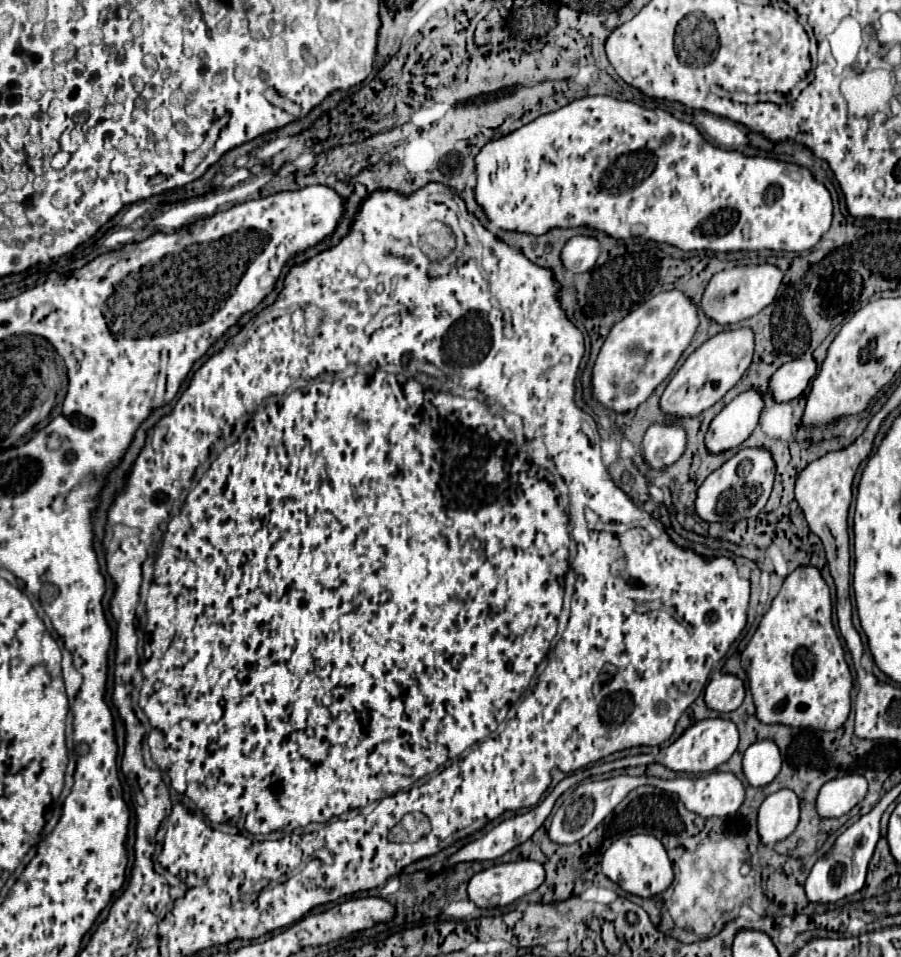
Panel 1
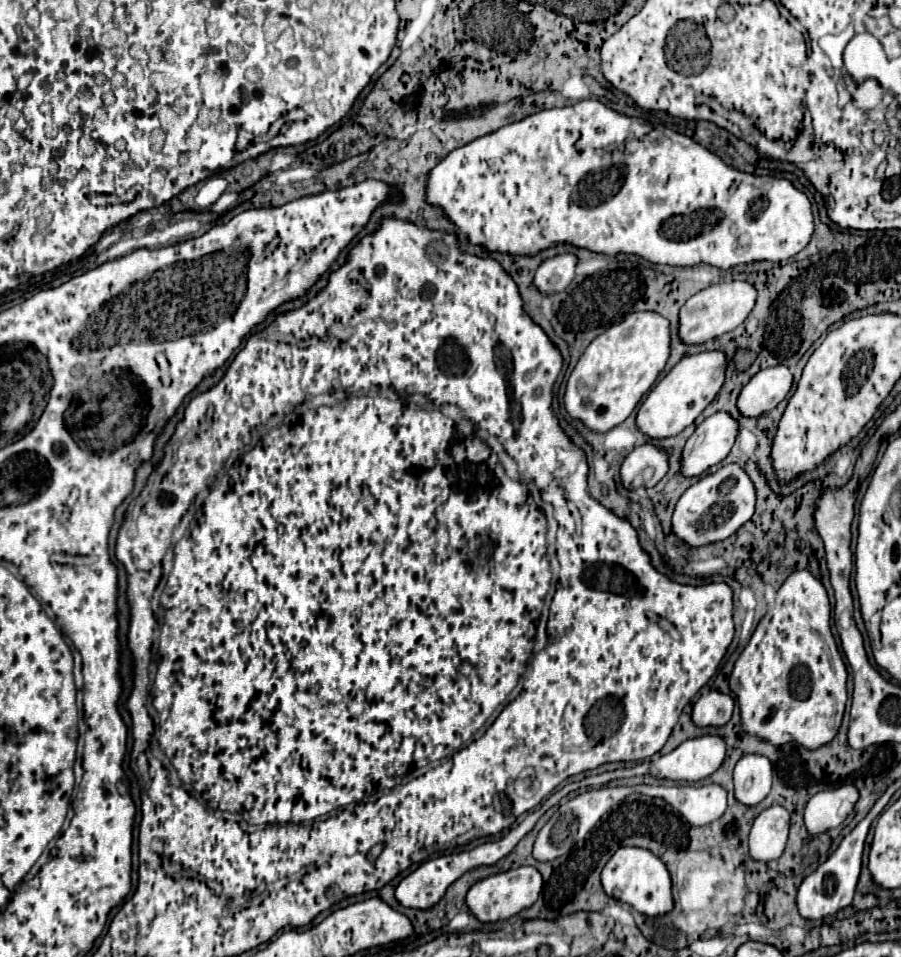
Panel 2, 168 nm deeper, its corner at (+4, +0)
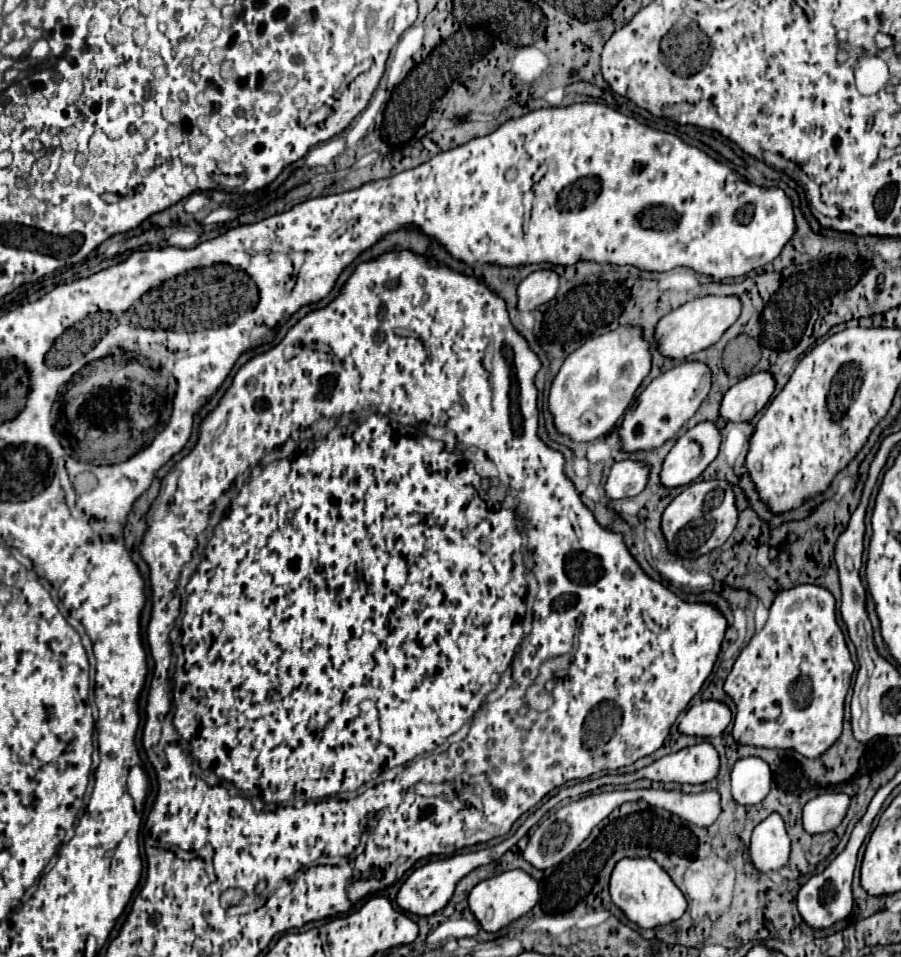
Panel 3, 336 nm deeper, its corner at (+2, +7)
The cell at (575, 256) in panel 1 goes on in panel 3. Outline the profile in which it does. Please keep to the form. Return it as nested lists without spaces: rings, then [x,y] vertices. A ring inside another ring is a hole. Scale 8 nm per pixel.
[[[537,270],[517,286],[517,310],[531,312],[547,304],[559,286],[559,276],[553,270]]]

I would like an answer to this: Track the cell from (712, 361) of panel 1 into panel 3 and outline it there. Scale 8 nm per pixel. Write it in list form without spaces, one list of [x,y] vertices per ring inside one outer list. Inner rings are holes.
[[[683,362],[655,378],[635,400],[635,404],[625,412],[619,434],[619,444],[623,452],[635,454],[637,450],[655,450],[671,440],[679,428],[697,412],[703,398],[709,394],[711,374],[701,362]]]

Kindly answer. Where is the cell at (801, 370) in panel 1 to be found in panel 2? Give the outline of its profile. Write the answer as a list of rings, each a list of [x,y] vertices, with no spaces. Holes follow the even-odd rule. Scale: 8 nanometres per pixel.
[[[775,365],[759,371],[741,391],[737,407],[743,415],[757,417],[777,407],[793,385],[793,373],[785,365]]]

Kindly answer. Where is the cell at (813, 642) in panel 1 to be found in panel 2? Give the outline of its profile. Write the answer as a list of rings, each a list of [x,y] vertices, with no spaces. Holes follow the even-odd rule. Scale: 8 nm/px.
[[[807,569],[793,571],[779,587],[773,609],[759,621],[747,647],[735,661],[729,685],[741,707],[741,727],[773,745],[797,741],[807,749],[829,743],[839,727],[847,703],[847,669],[831,633],[831,605],[825,587]]]

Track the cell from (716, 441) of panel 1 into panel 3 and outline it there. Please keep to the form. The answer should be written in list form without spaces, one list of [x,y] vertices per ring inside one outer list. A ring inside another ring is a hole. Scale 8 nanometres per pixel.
[[[701,422],[695,428],[689,428],[669,450],[659,474],[661,484],[665,488],[679,488],[695,482],[715,460],[719,444],[721,432],[711,422]]]

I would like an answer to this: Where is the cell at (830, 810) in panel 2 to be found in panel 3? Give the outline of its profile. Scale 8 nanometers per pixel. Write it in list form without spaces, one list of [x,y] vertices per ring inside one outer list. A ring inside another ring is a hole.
[[[825,792],[809,800],[803,808],[803,828],[809,834],[835,830],[847,814],[851,798],[843,792]]]

